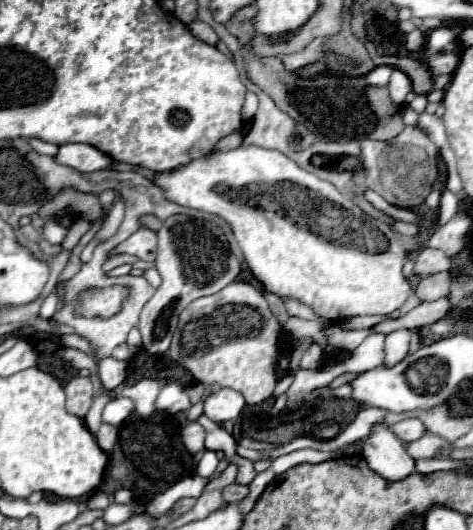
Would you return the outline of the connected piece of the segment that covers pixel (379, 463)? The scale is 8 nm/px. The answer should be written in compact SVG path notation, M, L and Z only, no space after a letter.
M384 423L372 427L372 433L364 439L362 455L370 469L380 473L386 481L400 481L414 473L414 459L406 453L404 443Z

